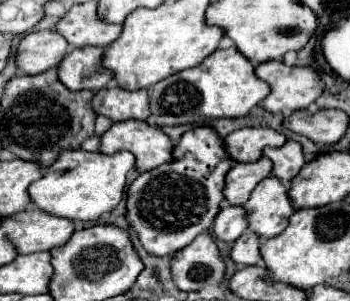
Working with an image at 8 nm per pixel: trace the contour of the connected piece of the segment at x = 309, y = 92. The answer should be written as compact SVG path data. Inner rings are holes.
M266 61L266 63L260 63L256 67L256 75L266 81L272 91L270 95L262 101L262 107L272 111L272 113L286 113L286 111L298 111L298 109L306 109L308 105L312 105L324 91L324 85L322 85L322 79L320 75L312 69L312 67L288 67L284 65L282 61Z

